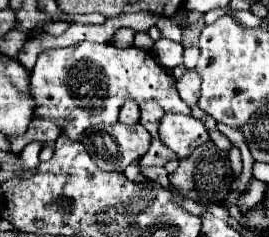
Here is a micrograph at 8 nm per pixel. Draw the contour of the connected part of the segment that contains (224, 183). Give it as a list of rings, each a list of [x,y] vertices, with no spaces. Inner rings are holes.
[[[207,142],[207,146],[199,146],[199,150],[193,150],[191,158],[179,162],[179,168],[173,174],[169,174],[169,182],[185,198],[195,200],[197,204],[221,206],[231,188],[231,182],[233,182],[233,170],[229,164],[229,156],[227,156],[227,152],[219,150],[213,142]]]

